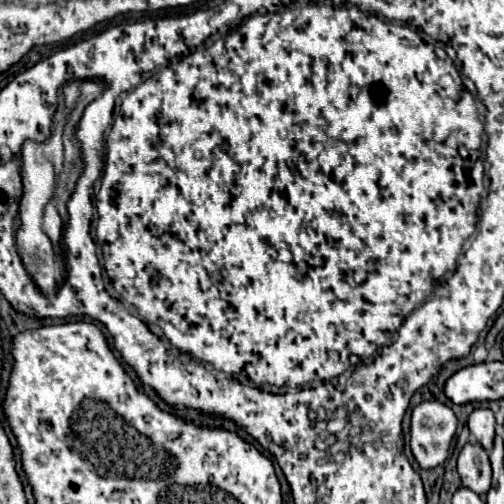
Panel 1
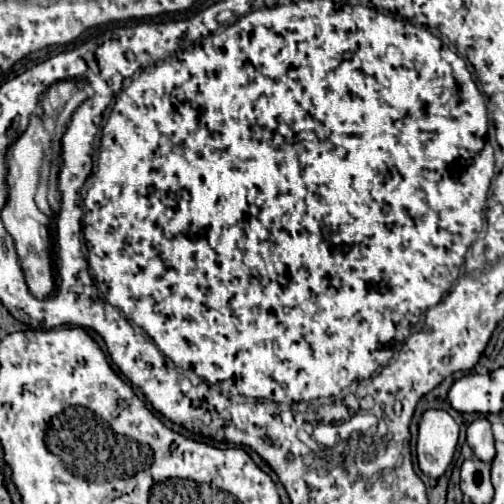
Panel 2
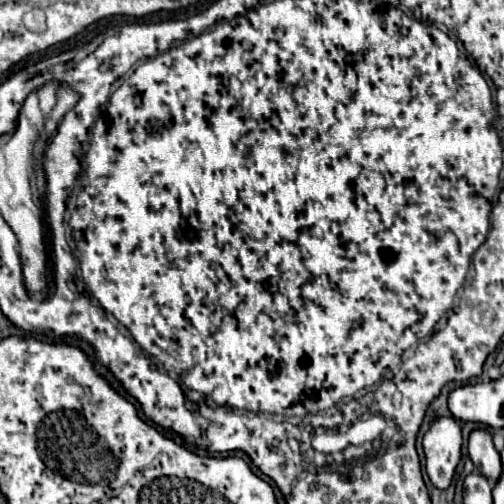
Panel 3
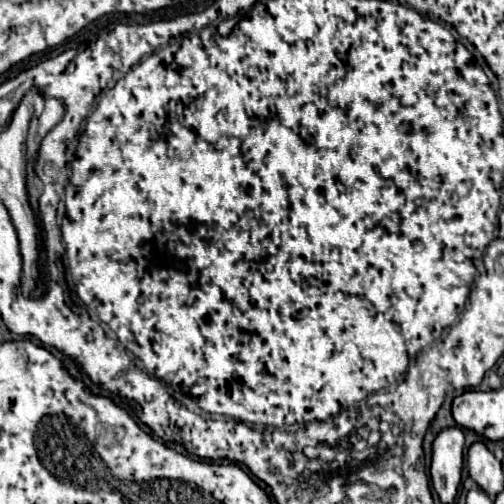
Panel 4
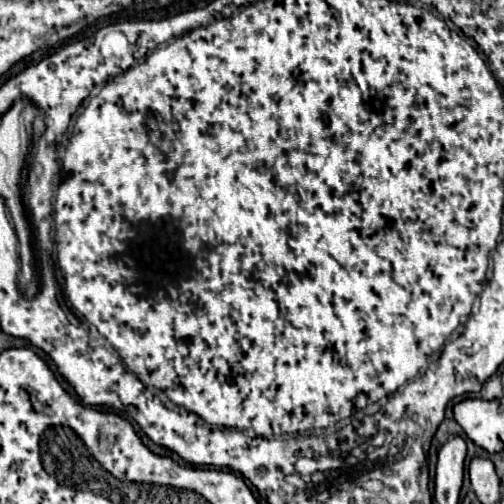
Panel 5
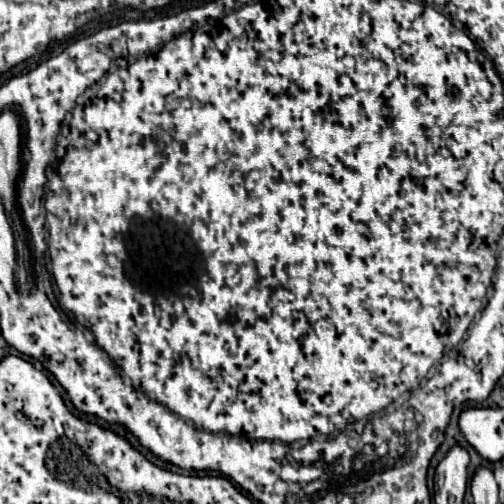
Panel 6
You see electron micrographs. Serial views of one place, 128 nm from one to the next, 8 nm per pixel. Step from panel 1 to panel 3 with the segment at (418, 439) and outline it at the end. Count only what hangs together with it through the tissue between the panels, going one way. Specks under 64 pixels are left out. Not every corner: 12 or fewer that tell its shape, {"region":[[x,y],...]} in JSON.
{"region":[[438,418],[422,446],[430,482],[446,490],[462,458],[454,418]]}

